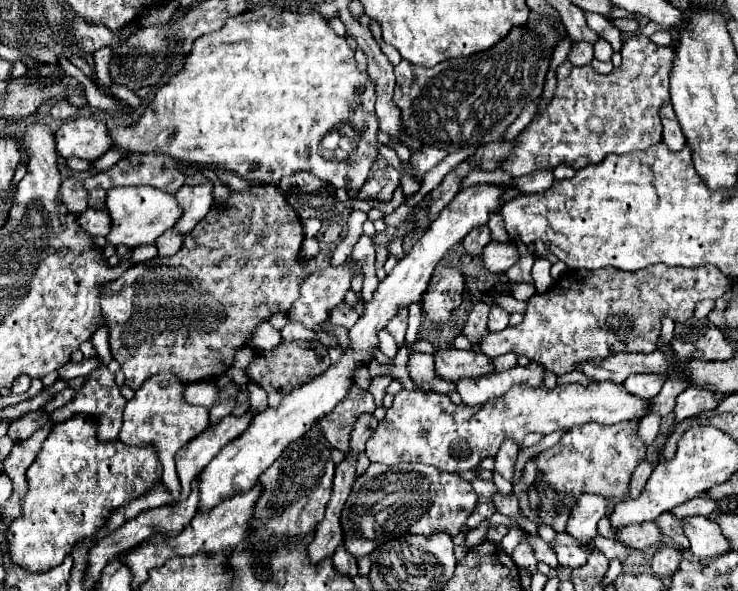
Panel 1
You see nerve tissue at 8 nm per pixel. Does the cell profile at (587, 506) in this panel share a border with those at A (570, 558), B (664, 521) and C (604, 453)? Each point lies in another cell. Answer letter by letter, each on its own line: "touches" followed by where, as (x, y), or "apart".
A: touches (576, 539)
B: apart
C: touches (592, 493)

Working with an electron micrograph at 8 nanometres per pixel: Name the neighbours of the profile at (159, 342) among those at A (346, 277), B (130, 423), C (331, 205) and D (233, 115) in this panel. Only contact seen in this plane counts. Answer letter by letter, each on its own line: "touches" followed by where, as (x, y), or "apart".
A: touches (300, 285)
B: touches (160, 372)
C: touches (288, 202)
D: touches (263, 183)

